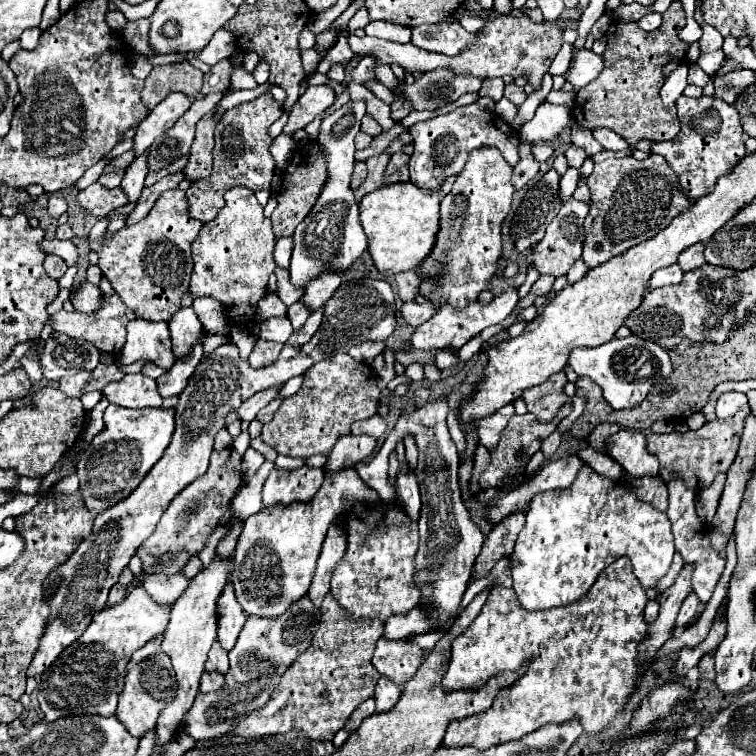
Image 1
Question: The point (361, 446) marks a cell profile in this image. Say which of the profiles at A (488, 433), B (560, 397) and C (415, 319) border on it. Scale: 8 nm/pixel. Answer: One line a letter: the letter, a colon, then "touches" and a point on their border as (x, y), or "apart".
A: apart
B: apart
C: apart

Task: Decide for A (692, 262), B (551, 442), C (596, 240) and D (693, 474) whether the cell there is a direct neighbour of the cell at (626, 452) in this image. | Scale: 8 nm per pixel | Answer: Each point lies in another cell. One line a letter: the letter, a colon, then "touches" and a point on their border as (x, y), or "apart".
A: apart
B: apart
C: apart
D: touches (653, 454)

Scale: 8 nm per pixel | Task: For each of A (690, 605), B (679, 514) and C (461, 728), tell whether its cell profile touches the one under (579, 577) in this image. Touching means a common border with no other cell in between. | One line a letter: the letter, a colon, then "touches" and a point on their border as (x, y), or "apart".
A: apart
B: touches (671, 530)
C: touches (586, 592)

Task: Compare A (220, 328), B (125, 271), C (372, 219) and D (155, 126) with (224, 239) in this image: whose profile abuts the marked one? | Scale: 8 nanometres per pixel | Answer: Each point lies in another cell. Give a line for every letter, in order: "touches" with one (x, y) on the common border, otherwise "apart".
A: touches (219, 302)
B: touches (192, 258)
C: apart
D: apart

